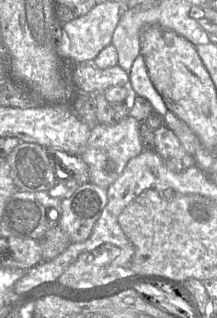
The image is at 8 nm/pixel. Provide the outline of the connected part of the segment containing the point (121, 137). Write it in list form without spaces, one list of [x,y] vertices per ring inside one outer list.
[[[128,115],[115,124],[99,123],[92,128],[81,158],[88,165],[90,183],[108,189],[122,174],[128,162],[143,151],[144,148],[140,140],[140,122]]]

